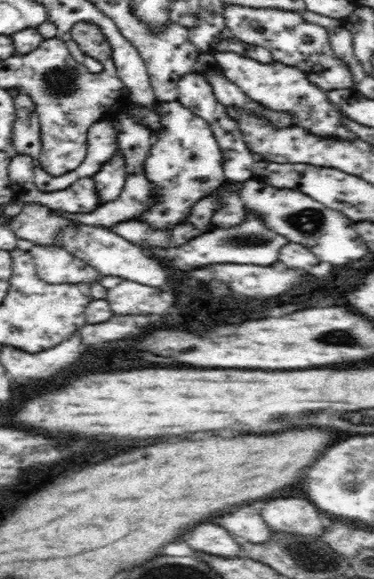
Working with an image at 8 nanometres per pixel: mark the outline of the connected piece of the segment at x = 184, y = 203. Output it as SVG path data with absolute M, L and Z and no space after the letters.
M178 100L161 102L157 105L157 111L161 115L162 127L156 135L159 136L159 140L153 144L151 154L145 162L145 174L153 182L159 196L155 194L155 204L149 210L145 210L147 214L143 212L139 221L131 222L143 222L161 230L185 222L197 200L211 194L226 182L223 174L223 156L211 131L211 125Z

